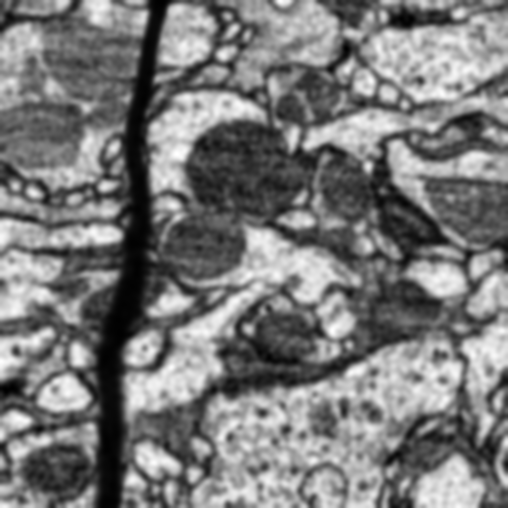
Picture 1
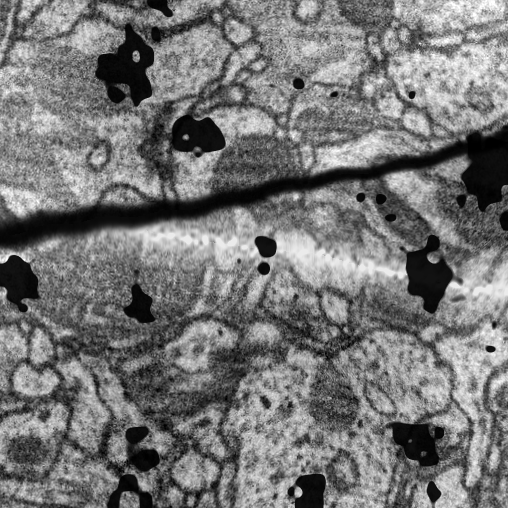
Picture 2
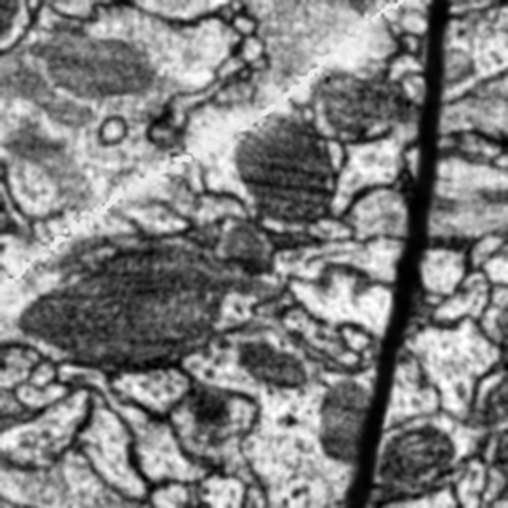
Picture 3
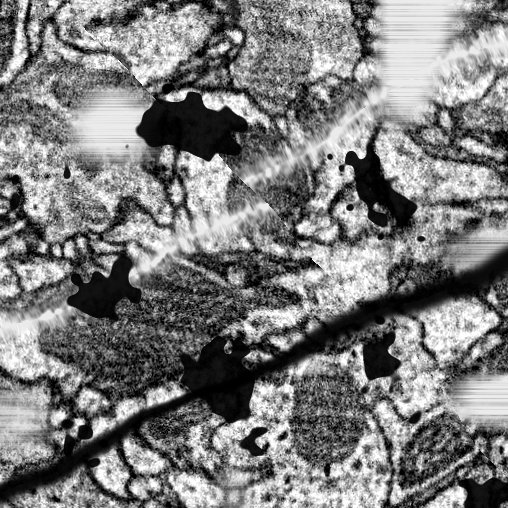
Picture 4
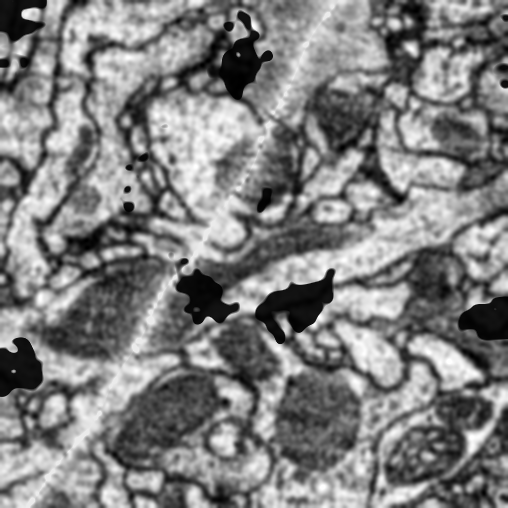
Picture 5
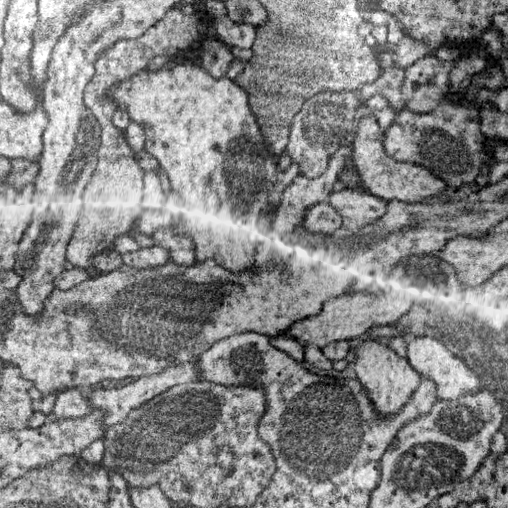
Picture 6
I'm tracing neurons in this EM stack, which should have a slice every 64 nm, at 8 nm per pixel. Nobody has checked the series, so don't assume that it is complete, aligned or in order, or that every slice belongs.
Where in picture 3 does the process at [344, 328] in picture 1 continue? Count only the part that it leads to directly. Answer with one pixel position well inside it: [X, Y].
[356, 341]

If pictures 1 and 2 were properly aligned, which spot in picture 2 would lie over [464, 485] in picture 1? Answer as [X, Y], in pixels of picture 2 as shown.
[465, 484]

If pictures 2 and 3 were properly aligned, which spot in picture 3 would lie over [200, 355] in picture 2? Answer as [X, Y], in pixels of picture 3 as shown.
[216, 369]

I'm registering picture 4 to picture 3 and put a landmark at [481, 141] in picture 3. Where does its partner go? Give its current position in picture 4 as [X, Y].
[498, 143]

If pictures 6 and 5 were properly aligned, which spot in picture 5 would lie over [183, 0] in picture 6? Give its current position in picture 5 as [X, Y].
[183, 20]

